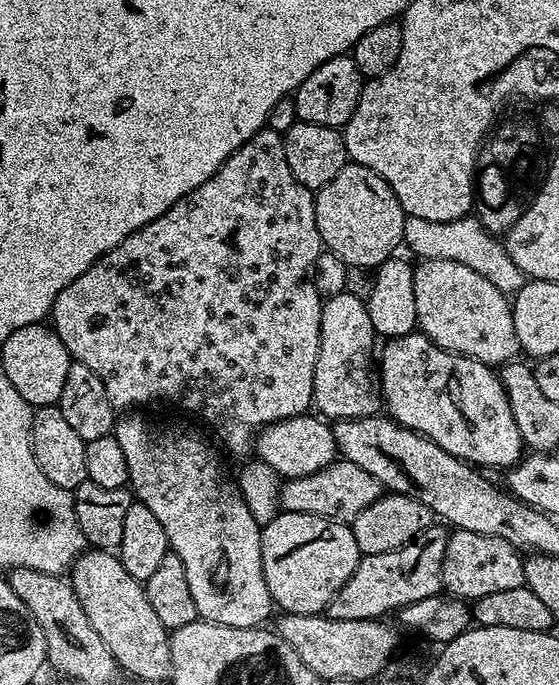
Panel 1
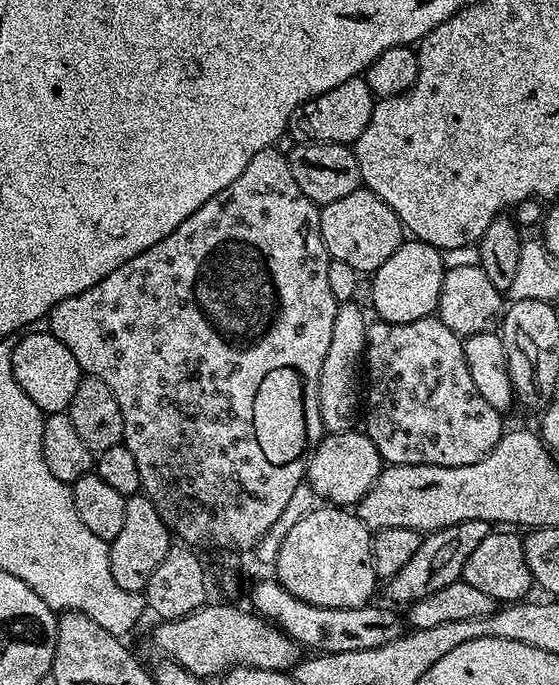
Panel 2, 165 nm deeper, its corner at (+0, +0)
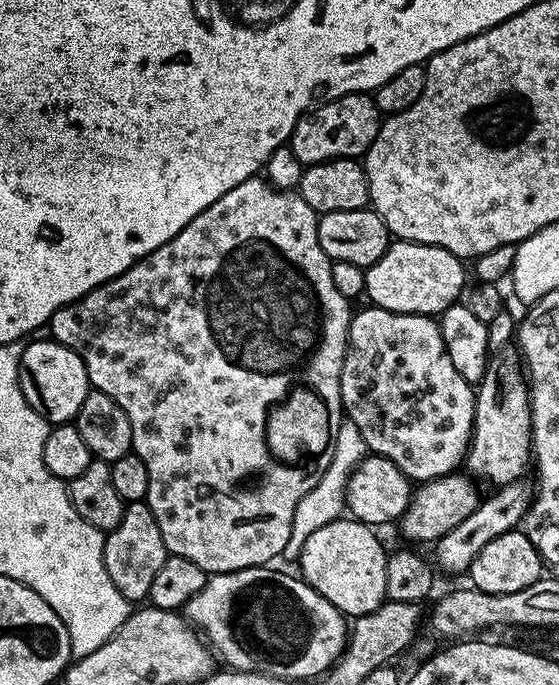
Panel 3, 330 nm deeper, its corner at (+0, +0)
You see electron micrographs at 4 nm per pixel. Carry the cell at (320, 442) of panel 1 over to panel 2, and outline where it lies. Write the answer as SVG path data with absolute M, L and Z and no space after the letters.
M333 432L325 435L309 456L306 484L317 498L329 505L355 506L368 493L370 486L374 486L381 467L380 455L374 442L370 442L367 432Z

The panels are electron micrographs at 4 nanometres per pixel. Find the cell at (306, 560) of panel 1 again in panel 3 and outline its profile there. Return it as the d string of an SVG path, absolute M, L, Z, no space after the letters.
M341 518L326 526L318 526L318 530L314 530L314 534L310 534L310 538L306 538L300 551L299 575L310 587L318 590L318 594L322 594L322 598L326 598L326 602L330 602L339 612L344 613L345 617L365 616L378 610L378 606L385 603L386 562L389 553L384 552L384 544L376 537L376 532L375 527L364 524L361 520Z

